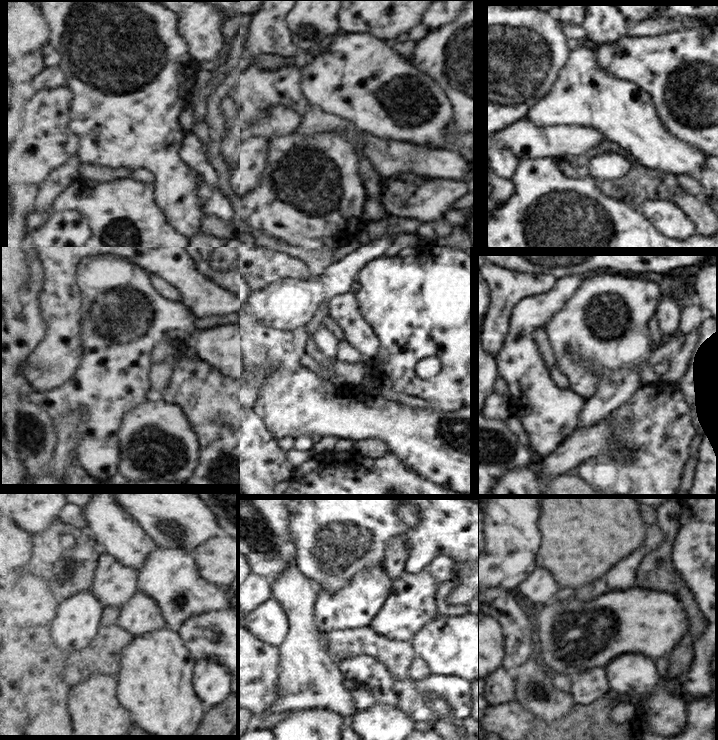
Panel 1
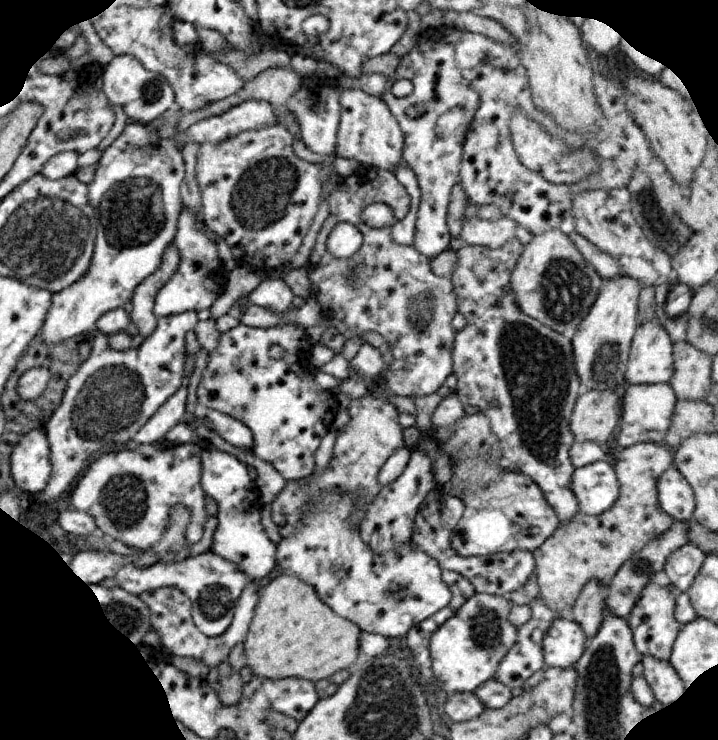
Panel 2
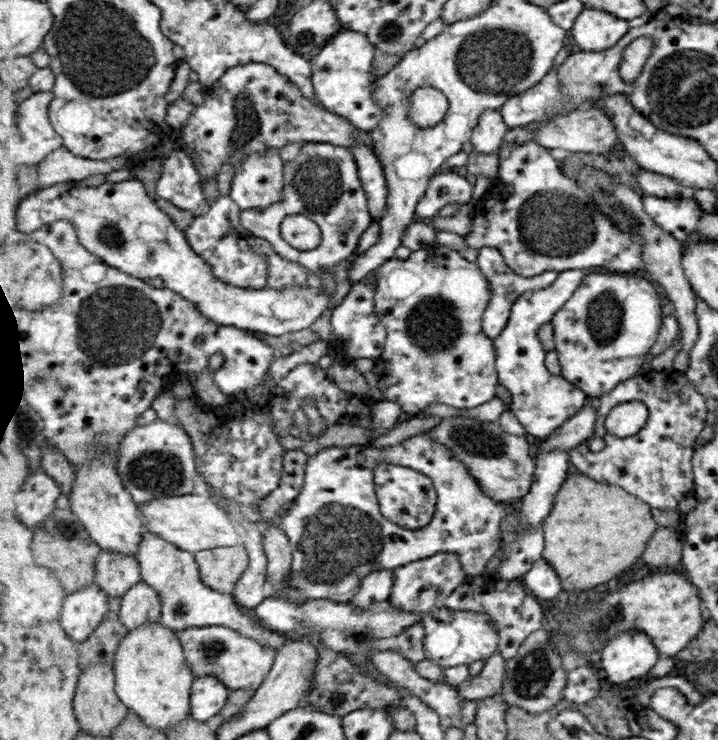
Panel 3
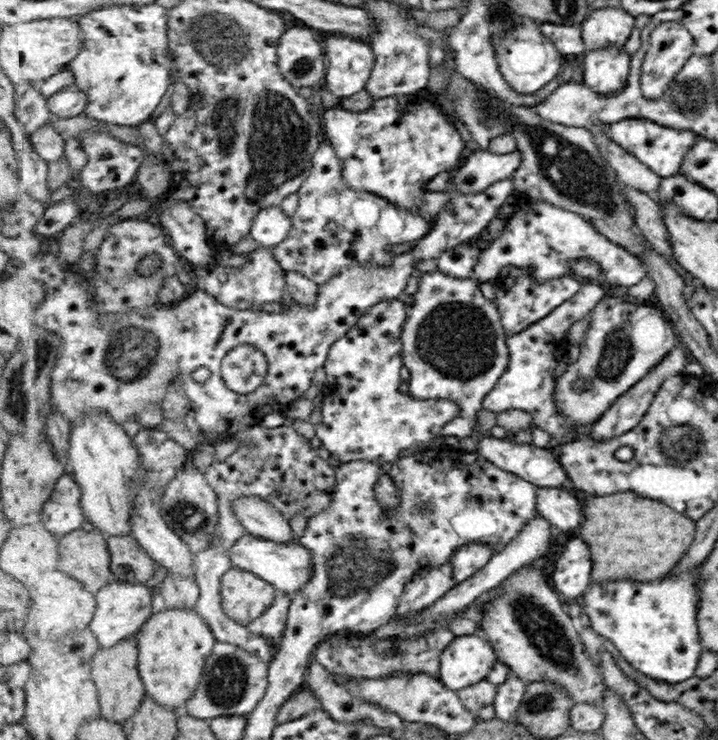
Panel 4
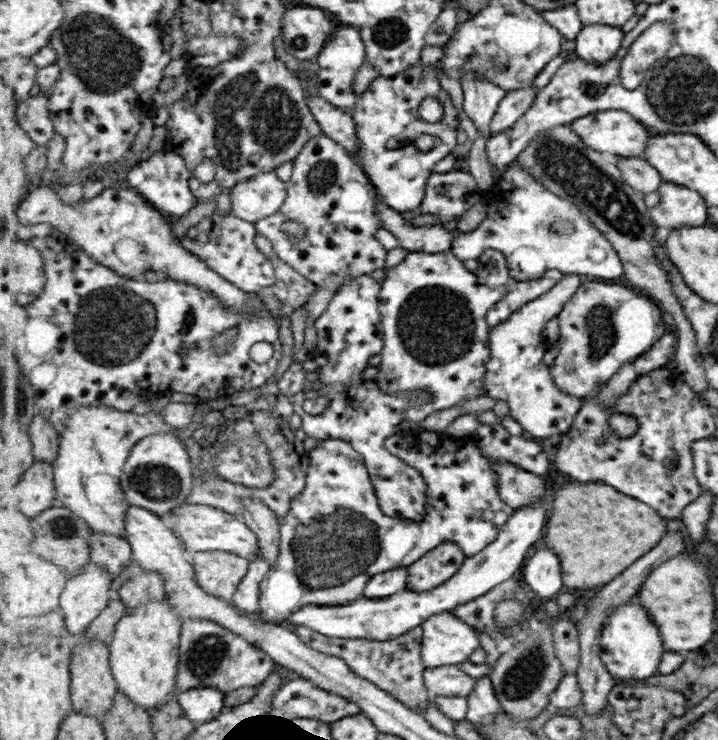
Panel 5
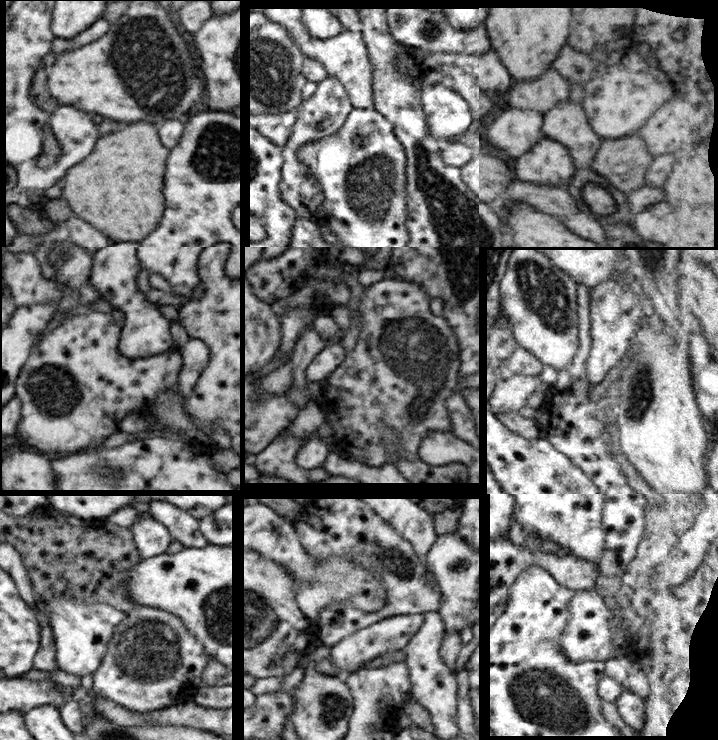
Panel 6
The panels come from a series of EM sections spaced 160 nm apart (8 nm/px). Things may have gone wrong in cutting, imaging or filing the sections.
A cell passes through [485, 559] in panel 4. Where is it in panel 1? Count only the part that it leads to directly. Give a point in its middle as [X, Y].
[413, 603]

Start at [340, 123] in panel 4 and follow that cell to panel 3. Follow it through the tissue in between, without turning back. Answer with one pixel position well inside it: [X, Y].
[480, 63]

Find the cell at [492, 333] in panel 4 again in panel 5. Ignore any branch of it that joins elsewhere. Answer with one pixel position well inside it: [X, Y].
[438, 341]

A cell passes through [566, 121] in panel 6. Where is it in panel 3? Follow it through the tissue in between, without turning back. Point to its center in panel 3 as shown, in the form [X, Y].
[116, 574]

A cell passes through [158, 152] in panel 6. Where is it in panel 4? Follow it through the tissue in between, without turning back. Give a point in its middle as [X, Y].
[632, 538]

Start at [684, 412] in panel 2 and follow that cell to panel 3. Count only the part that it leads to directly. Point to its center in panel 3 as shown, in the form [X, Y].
[143, 605]

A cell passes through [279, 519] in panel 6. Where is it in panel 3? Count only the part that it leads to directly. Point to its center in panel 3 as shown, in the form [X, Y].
[448, 188]

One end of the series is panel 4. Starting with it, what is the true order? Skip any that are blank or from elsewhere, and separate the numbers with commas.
4, 5, 3, 1, 2, 6

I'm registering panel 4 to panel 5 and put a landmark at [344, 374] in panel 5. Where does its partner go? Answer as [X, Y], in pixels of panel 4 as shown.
[365, 391]

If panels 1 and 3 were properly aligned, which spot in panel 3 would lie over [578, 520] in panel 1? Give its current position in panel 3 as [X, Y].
[582, 515]

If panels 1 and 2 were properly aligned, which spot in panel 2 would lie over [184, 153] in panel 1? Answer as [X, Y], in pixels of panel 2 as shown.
[340, 85]

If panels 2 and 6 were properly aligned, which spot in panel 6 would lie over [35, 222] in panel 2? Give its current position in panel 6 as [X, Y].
[154, 668]

